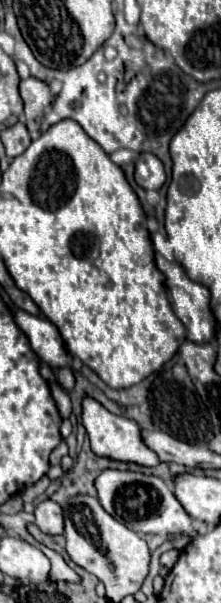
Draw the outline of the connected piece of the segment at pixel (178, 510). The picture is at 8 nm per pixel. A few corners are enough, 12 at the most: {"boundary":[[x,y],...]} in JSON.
{"boundary":[[104,469],[98,501],[146,535],[196,529],[172,489],[154,475]]}

